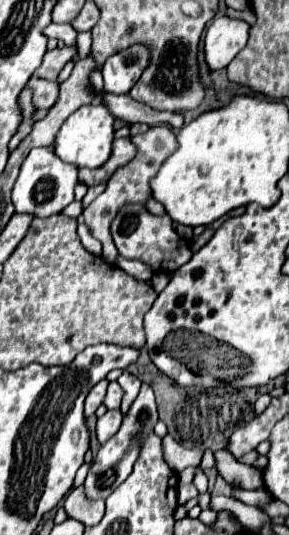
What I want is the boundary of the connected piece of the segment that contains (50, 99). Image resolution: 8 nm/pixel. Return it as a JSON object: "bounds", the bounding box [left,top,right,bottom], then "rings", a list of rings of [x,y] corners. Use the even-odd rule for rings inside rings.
{"bounds":[26,77,58,115],"rings":[[[30,77],[26,87],[32,89],[32,105],[34,105],[38,115],[40,115],[40,111],[46,111],[48,107],[52,107],[52,103],[56,101],[58,83],[52,83],[52,81],[46,81],[46,79],[38,79],[38,77]]]}

